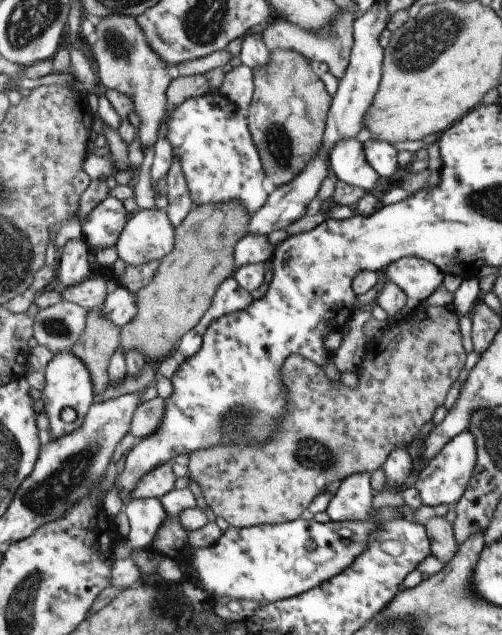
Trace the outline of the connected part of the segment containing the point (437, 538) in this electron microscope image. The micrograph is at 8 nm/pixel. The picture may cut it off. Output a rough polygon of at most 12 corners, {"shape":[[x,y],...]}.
{"shape":[[444,517],[424,525],[429,554],[447,563],[457,551],[452,525]]}

